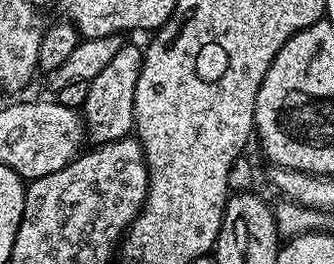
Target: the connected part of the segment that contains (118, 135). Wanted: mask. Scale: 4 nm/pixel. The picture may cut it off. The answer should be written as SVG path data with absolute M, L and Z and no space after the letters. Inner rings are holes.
M125 44L117 56L99 73L93 81L87 83L85 104L81 107L81 117L85 134L92 143L116 142L128 137L135 125L135 93L137 76L143 67L143 50L140 47Z

